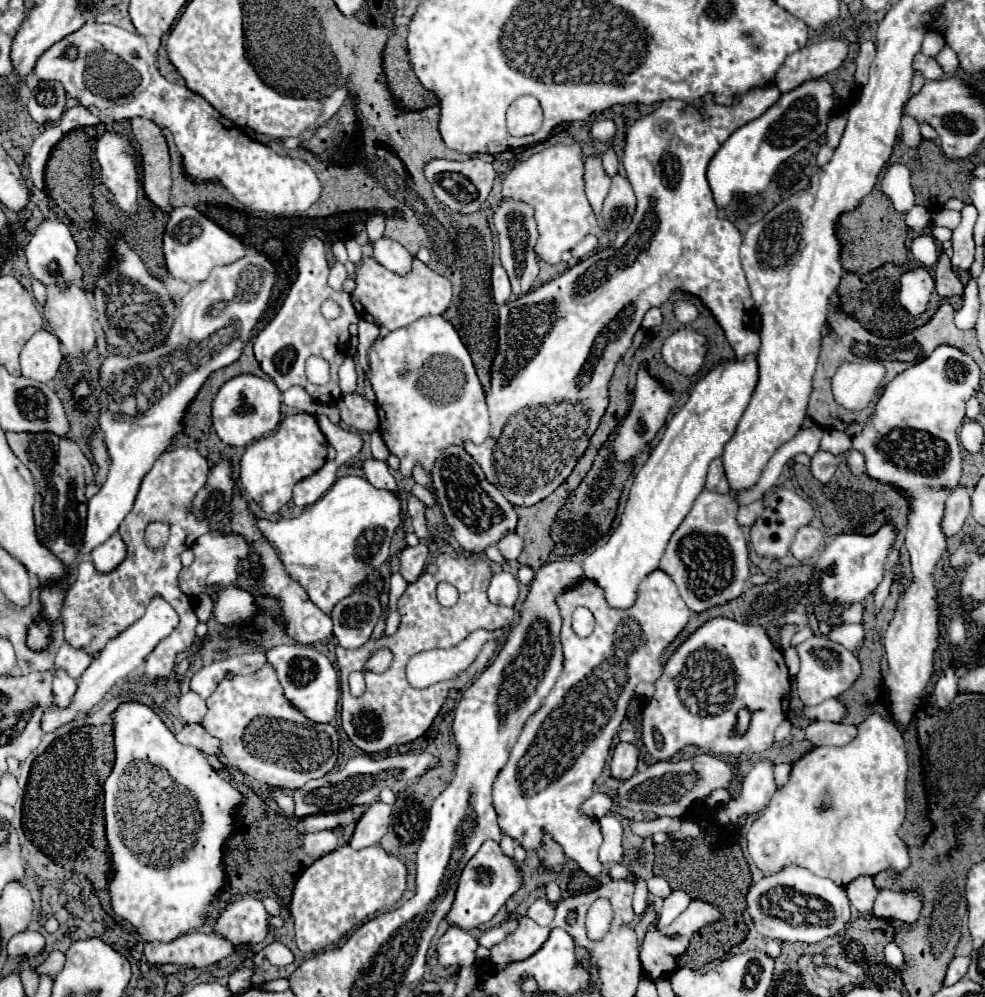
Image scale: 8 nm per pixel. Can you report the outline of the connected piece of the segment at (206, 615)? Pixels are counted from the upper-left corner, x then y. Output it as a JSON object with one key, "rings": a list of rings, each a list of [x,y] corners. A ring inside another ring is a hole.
{"rings":[[[204,591],[200,597],[198,597],[198,607],[196,607],[196,617],[200,623],[206,623],[210,619],[210,613],[212,613],[212,607],[214,607],[214,601],[212,601],[212,595],[208,591]]]}

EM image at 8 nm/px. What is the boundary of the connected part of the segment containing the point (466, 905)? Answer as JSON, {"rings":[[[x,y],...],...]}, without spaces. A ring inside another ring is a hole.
{"rings":[[[486,841],[478,849],[478,853],[466,863],[466,867],[460,875],[460,881],[458,881],[452,909],[446,915],[446,921],[460,929],[474,929],[474,927],[490,921],[504,907],[508,897],[518,889],[520,889],[520,871],[502,853],[500,845],[496,845],[494,841]]]}

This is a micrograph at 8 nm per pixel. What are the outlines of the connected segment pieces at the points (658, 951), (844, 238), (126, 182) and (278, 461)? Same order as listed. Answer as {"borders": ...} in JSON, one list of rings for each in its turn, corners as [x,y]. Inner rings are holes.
{"borders":[[[[692,901],[688,905],[688,909],[676,919],[672,921],[672,925],[668,925],[666,929],[658,929],[656,927],[657,920],[649,927],[648,933],[646,933],[646,939],[642,943],[642,951],[640,951],[640,961],[644,965],[644,971],[646,971],[646,977],[650,981],[656,981],[656,979],[666,979],[668,975],[672,975],[676,971],[676,959],[684,953],[684,949],[687,949],[689,941],[692,935],[706,923],[714,921],[714,919],[720,919],[724,917],[714,905],[710,903],[704,903],[704,901]]],[[[874,189],[860,201],[858,209],[842,213],[842,217],[838,219],[836,237],[842,245],[840,253],[842,267],[852,273],[868,273],[882,267],[884,263],[894,263],[894,265],[908,263],[908,249],[904,245],[906,233],[908,227],[904,223],[904,213],[898,213],[892,207],[890,199],[880,189]]],[[[106,133],[98,141],[96,159],[100,163],[100,179],[102,179],[102,183],[112,191],[118,207],[132,215],[138,209],[138,171],[132,171],[132,167],[136,169],[138,163],[134,163],[134,147],[132,147],[132,143],[124,135]]],[[[296,413],[284,417],[272,435],[262,437],[246,447],[240,459],[238,481],[246,495],[256,501],[264,513],[276,513],[292,499],[292,487],[324,465],[326,449],[328,441],[312,415]]]]}

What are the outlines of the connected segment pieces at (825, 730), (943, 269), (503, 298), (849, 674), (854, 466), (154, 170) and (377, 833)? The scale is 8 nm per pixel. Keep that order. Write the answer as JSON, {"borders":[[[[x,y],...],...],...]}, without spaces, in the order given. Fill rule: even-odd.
{"borders":[[[[814,721],[806,729],[806,739],[812,745],[836,745],[842,747],[856,737],[854,725],[844,723],[828,723],[828,721]]],[[[942,251],[940,259],[936,263],[936,271],[934,271],[934,281],[936,281],[936,291],[940,297],[952,297],[952,295],[962,295],[964,285],[960,283],[960,279],[954,275],[952,265],[948,255]]],[[[494,265],[492,269],[492,297],[498,305],[506,303],[512,299],[512,289],[510,289],[510,281],[506,271],[502,269],[502,265]]],[[[812,637],[796,645],[798,657],[800,657],[800,671],[796,675],[797,693],[800,701],[808,707],[820,705],[826,699],[834,699],[840,693],[848,691],[848,687],[858,679],[860,675],[860,663],[854,653],[844,649],[838,643],[824,641],[822,637]]],[[[856,449],[850,451],[846,463],[848,463],[848,467],[850,467],[850,471],[852,471],[854,475],[862,475],[862,473],[864,473],[864,457],[862,457],[862,453],[858,453]]],[[[136,117],[130,123],[132,123],[132,135],[138,143],[138,151],[142,155],[146,197],[162,211],[170,213],[172,207],[168,203],[168,197],[170,197],[172,179],[170,179],[168,143],[160,127],[154,125],[152,121]]],[[[380,801],[368,805],[368,809],[362,813],[362,817],[356,823],[354,835],[348,845],[352,849],[364,849],[380,843],[390,823],[390,811],[392,811],[392,805],[384,805]]]]}

